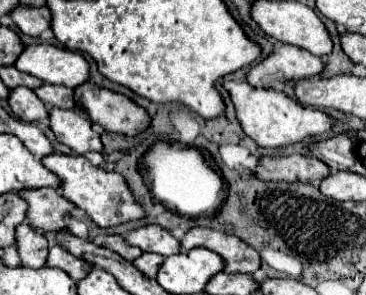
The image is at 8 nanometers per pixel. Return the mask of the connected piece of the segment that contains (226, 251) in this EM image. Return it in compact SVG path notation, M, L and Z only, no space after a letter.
M192 227L182 239L182 249L208 247L224 259L224 273L246 273L252 275L260 267L258 251L234 235L226 235L214 229Z

